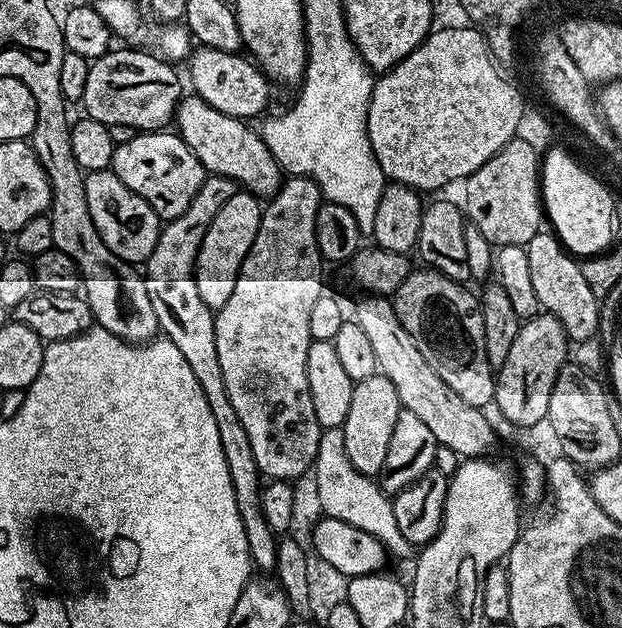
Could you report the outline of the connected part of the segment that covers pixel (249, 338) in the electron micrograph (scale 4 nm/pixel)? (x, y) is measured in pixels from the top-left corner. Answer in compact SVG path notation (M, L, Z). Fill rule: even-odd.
M293 175L282 180L279 190L266 200L263 207L263 216L257 229L257 237L253 237L253 245L237 273L237 285L233 285L233 293L229 296L229 301L225 301L225 305L221 305L221 309L214 312L217 359L221 365L225 389L229 401L232 402L234 412L237 413L237 418L244 427L245 434L249 437L249 445L253 449L253 461L257 461L260 476L266 477L268 480L296 481L295 479L301 478L306 471L308 474L314 468L315 458L319 456L319 442L324 433L324 428L320 427L317 421L317 413L313 413L313 397L309 393L309 373L305 369L305 361L309 357L309 345L313 342L309 333L309 316L311 316L317 297L325 294L325 287L323 287L325 260L323 254L319 252L317 237L315 236L317 213L319 212L319 206L324 201L319 186L312 179L308 179L306 175Z

